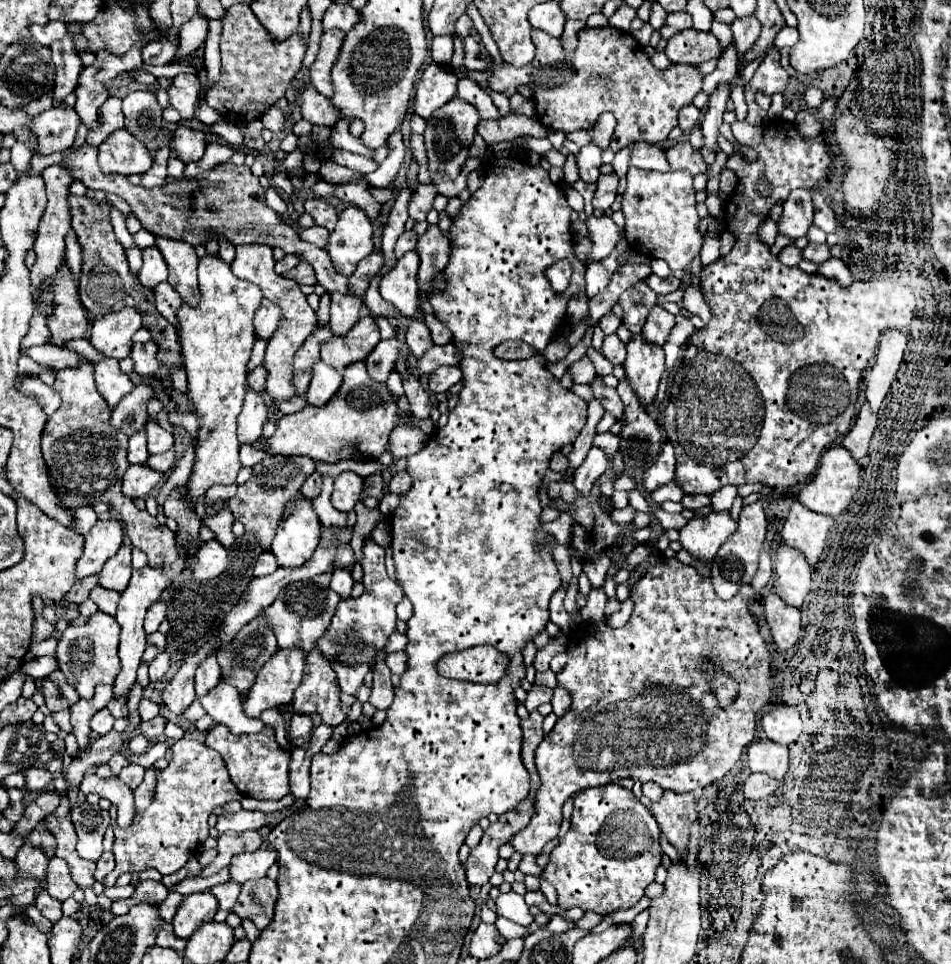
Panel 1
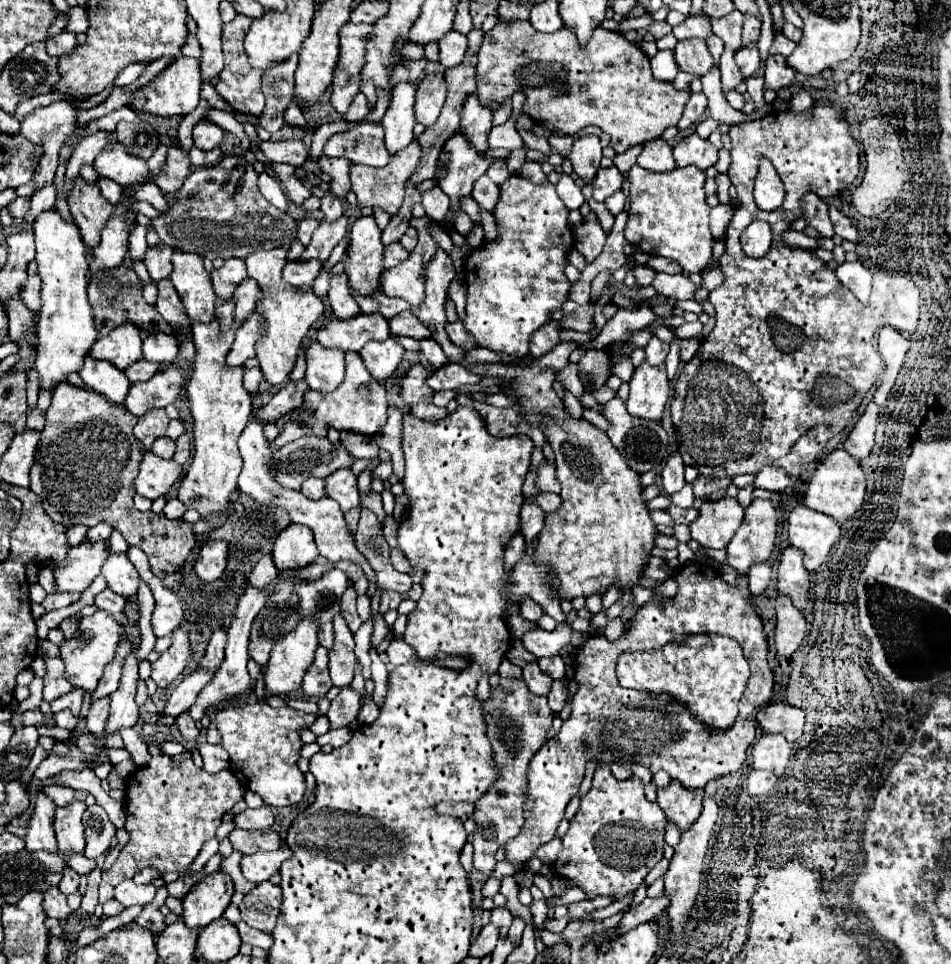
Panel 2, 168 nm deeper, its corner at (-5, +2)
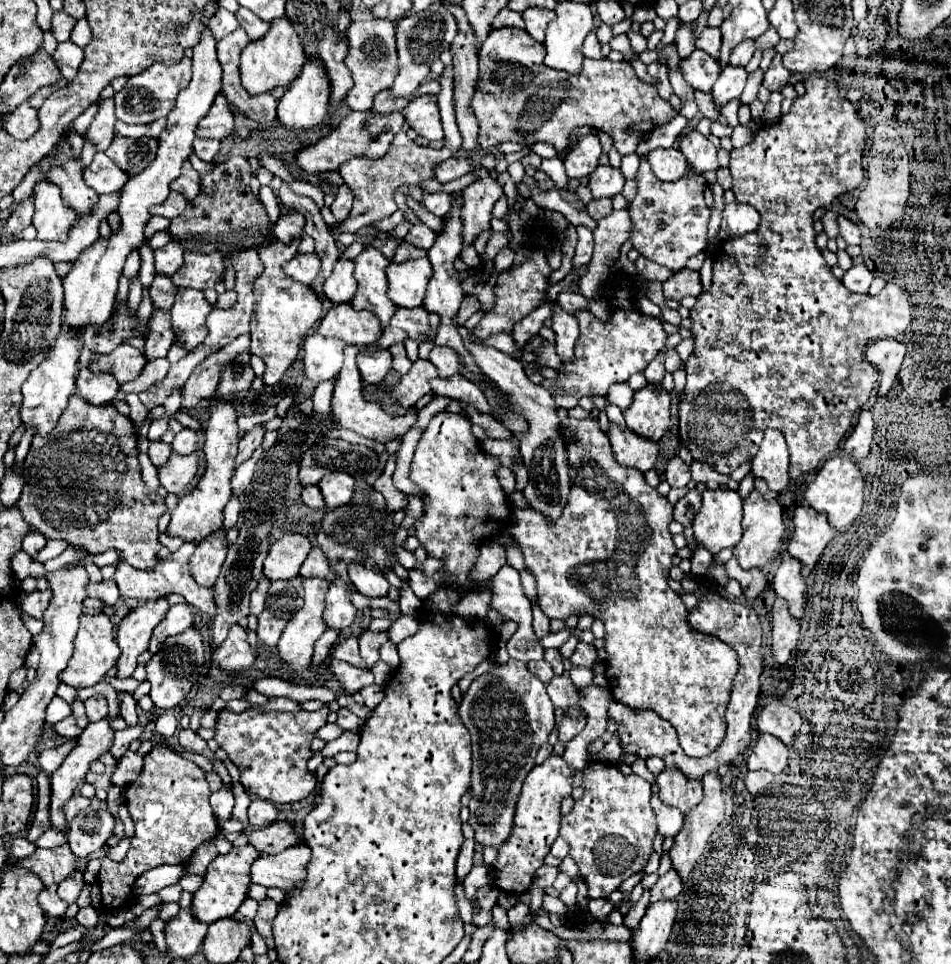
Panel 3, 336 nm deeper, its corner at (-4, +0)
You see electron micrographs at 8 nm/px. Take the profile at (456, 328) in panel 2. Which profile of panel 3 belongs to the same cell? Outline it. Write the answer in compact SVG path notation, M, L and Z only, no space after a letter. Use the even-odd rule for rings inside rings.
M463 325L459 327L459 333L465 341L465 347L473 353L479 369L487 377L491 377L497 383L497 387L505 393L505 397L511 405L509 411L527 421L529 429L523 433L515 433L515 437L519 439L519 451L521 451L523 463L529 471L529 485L523 489L523 497L531 509L545 515L545 519L549 519L549 523L555 523L561 517L561 511L565 509L571 479L569 479L567 445L565 445L565 437L561 435L561 429L559 429L557 405L555 405L551 393L547 389L543 389L541 385L531 383L527 379L521 363L517 359L513 359L511 355L505 355L493 347L483 347L483 345L471 343L469 331Z

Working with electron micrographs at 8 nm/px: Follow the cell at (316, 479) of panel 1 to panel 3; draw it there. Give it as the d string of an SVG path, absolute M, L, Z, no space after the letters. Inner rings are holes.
M315 485L303 487L303 503L309 505L311 509L323 509L325 503L323 503L323 495L321 495L319 487L315 487Z

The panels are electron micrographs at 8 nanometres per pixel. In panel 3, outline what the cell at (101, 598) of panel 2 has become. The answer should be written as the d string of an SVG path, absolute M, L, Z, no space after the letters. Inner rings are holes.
M111 577L111 579L101 581L101 583L89 583L87 595L89 595L89 597L99 597L99 599L107 601L109 605L113 605L113 603L119 599L119 589L117 589L115 579Z

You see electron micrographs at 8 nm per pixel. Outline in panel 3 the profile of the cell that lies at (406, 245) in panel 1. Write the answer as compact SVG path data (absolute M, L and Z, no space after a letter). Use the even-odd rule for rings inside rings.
M425 223L413 225L411 231L409 231L409 235L405 237L407 243L413 243L413 245L417 245L417 247L421 247L421 249L433 247L433 239L435 239L435 231L431 231Z

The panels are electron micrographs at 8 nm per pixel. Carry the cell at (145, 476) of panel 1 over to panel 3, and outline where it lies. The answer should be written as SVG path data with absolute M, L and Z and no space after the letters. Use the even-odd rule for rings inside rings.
M171 453L169 461L157 469L159 481L169 493L181 493L197 475L199 469L199 455L177 455Z

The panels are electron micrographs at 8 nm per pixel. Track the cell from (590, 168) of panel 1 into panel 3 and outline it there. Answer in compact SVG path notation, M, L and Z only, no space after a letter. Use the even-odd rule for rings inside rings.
M589 133L589 135L579 137L573 151L563 159L567 177L581 179L581 177L593 173L595 167L599 165L599 155L601 155L601 143L599 143L597 135Z

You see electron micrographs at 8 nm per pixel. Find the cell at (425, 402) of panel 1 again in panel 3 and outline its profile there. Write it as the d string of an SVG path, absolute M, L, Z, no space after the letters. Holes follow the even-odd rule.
M417 359L411 367L411 371L399 381L399 385L393 389L391 397L397 405L405 409L413 409L413 405L427 393L431 393L429 381L437 377L437 369L429 359Z

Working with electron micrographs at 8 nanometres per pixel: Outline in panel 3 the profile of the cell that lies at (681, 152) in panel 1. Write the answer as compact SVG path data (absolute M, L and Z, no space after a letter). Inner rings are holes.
M691 131L689 135L685 135L679 143L679 149L687 157L687 163L695 167L699 173L715 171L719 167L715 145L697 131Z

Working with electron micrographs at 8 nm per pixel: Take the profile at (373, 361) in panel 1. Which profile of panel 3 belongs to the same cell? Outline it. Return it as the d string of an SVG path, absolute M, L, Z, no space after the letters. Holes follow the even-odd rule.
M363 349L357 355L357 369L361 373L363 383L367 385L377 385L385 379L385 375L391 369L391 353L387 349Z

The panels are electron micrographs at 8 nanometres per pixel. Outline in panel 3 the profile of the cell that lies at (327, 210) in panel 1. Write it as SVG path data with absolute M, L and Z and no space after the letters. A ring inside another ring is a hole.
M341 185L335 195L335 201L331 205L331 213L335 215L335 219L345 221L351 211L351 203L353 203L353 189L347 185Z

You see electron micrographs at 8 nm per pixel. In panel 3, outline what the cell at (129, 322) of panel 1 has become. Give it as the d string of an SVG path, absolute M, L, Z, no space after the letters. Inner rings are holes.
M121 343L113 353L109 355L101 355L91 363L91 371L93 373L113 373L113 377L119 381L119 385L133 381L139 377L139 373L143 371L147 359L143 357L143 353L127 343Z

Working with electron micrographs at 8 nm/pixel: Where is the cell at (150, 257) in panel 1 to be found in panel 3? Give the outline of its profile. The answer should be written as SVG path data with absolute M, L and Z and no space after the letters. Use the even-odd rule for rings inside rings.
M175 241L155 249L155 271L171 277L183 265L183 249Z

